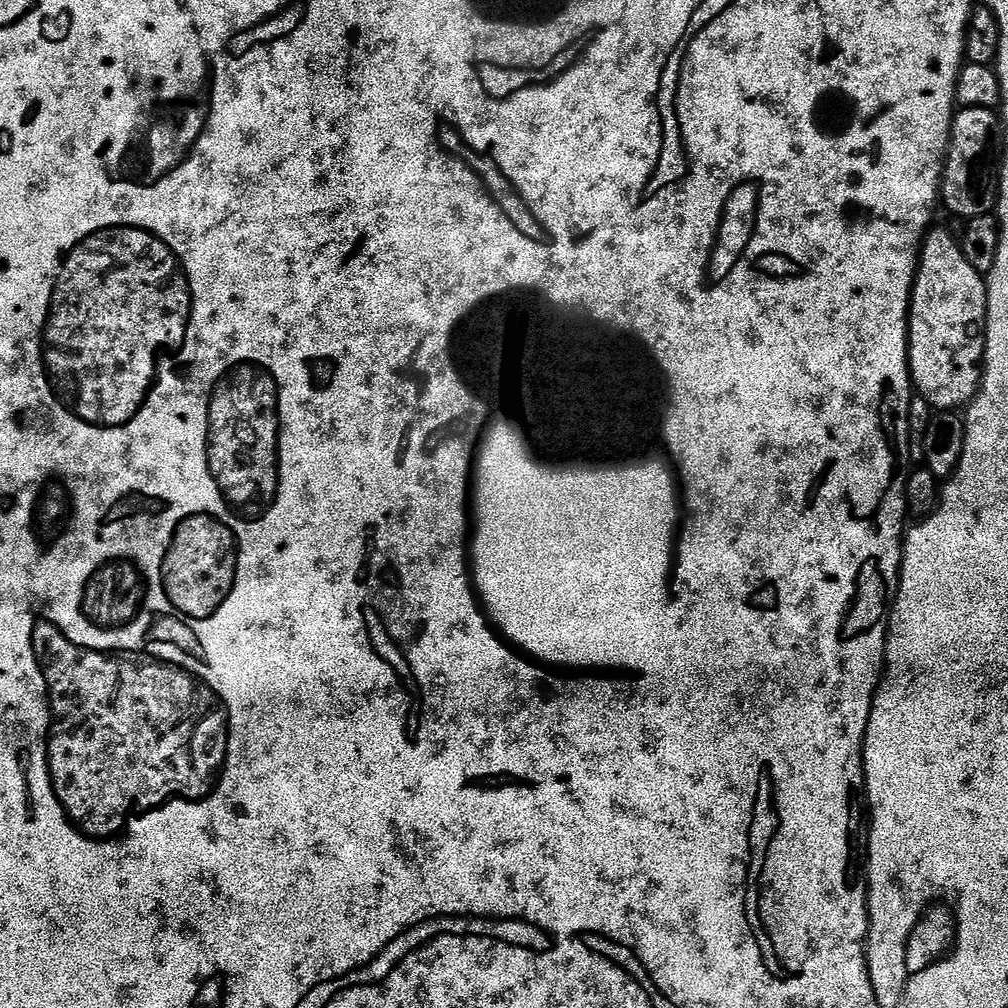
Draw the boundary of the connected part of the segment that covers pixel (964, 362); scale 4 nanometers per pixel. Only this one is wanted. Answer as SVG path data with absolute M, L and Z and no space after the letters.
M933 227L925 235L920 246L920 258L916 266L916 281L912 283L912 300L908 304L908 371L912 373L912 387L933 409L942 412L963 409L980 391L980 374L984 366L984 331L986 330L986 314L988 313L988 285L985 277L970 262L966 262L966 254L960 249L959 239L951 236L944 228Z

